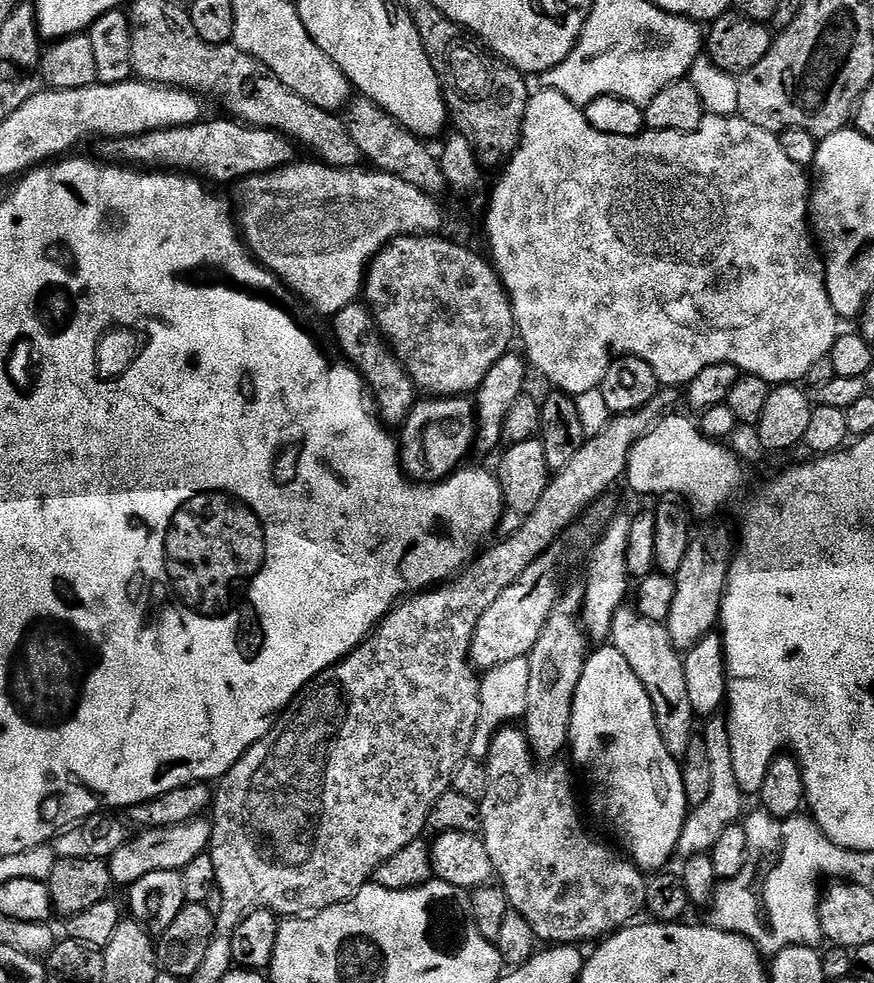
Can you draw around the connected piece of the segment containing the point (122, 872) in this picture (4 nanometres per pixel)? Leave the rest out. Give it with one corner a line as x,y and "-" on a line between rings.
197,818
173,828
150,828
136,835
128,839
126,846
122,846
122,850
118,850
107,861
113,885
133,884
138,882
138,878
146,878
146,874
154,874
154,870
180,872
190,866
194,858
209,851
212,843
212,822
208,818

